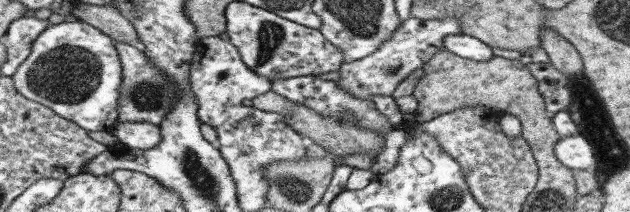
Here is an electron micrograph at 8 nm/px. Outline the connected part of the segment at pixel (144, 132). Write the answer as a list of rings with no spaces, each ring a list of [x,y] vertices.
[[[119,122],[111,132],[119,139],[126,150],[152,148],[156,144],[156,128],[152,123]]]

